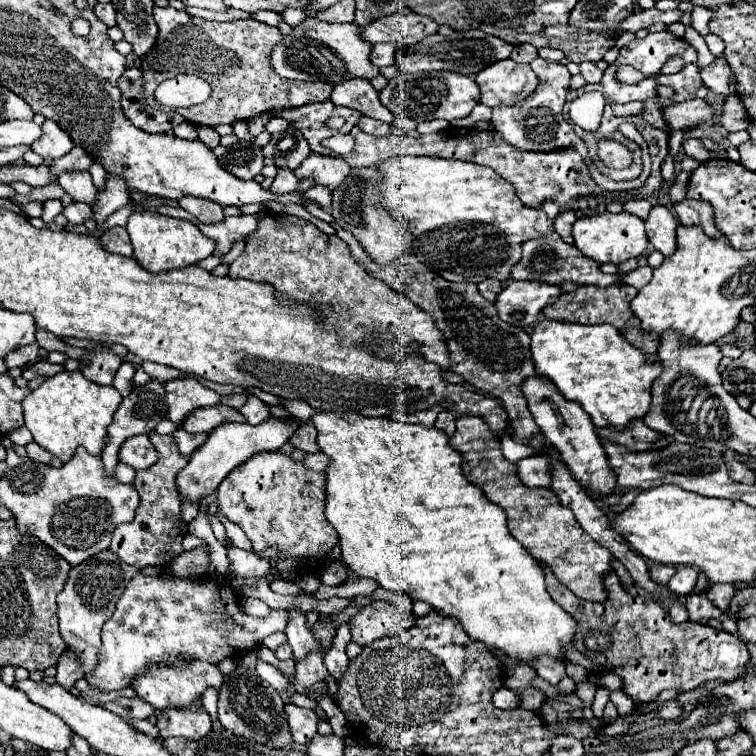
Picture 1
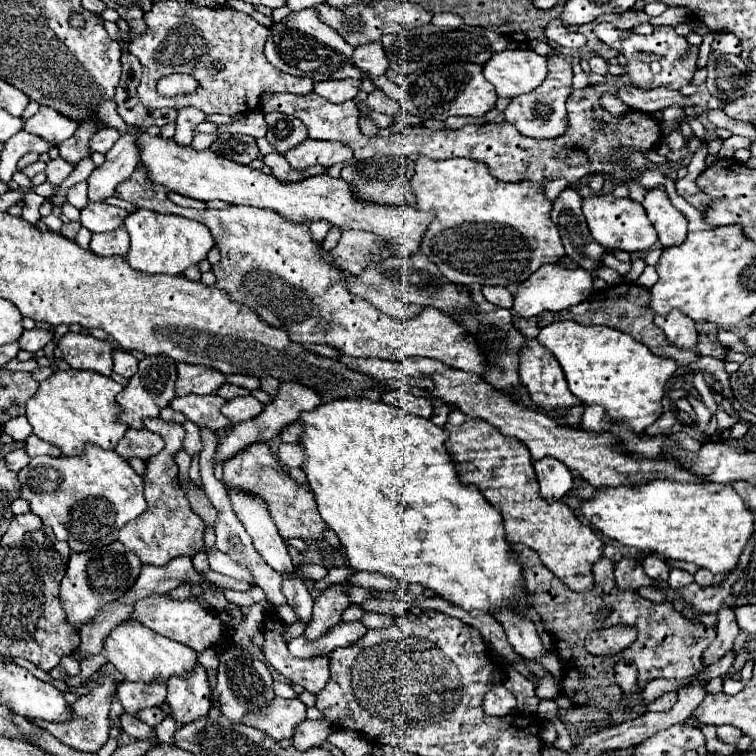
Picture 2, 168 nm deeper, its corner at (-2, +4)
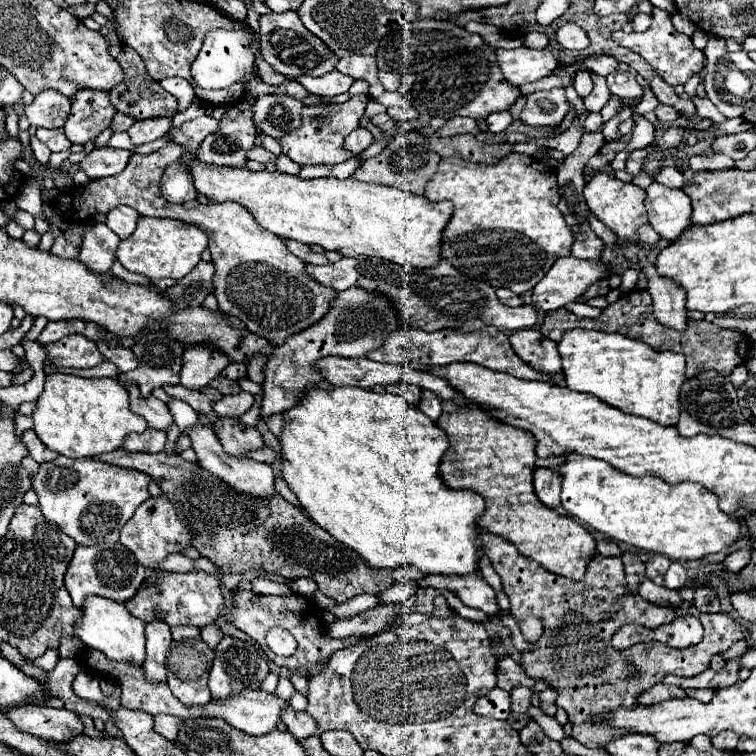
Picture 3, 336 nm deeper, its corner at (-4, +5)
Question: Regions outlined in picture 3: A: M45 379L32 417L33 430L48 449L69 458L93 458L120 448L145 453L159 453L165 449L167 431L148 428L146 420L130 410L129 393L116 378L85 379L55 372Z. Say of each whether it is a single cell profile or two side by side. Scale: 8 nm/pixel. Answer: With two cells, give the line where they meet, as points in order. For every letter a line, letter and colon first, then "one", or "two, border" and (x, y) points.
A: two, border (147, 428), (142, 432), (131, 432), (123, 441), (123, 447)

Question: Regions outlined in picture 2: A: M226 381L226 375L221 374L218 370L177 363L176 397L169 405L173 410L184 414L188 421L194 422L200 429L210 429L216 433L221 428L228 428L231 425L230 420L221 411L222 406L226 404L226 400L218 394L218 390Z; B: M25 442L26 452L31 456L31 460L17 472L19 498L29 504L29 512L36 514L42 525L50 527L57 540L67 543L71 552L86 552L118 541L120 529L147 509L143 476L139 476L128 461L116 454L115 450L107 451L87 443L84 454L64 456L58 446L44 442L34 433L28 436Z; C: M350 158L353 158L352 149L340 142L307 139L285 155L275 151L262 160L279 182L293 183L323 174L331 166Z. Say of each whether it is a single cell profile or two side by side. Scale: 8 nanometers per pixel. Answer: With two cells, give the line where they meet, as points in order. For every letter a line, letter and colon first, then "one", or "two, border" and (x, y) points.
A: two, border (217, 393), (203, 395), (188, 394), (176, 397)
B: two, border (63, 455), (40, 454), (31, 457)
C: two, border (285, 155), (287, 162), (296, 169), (308, 168), (314, 164), (321, 165), (325, 169)

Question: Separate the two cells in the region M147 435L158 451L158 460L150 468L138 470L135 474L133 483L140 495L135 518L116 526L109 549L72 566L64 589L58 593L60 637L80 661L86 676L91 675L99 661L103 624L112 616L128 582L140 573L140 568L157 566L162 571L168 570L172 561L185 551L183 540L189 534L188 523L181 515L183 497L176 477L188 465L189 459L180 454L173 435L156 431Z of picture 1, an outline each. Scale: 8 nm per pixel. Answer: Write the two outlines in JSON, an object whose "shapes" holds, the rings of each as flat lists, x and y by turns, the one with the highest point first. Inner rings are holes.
{"shapes":[[[156,431,147,435,158,451,158,460,150,468,136,472,133,483,140,495,136,516,132,522,116,526,109,549,126,564,138,568,157,566,166,571,172,561,185,551,183,540,189,534,188,523,181,515,183,497,176,482,178,473,188,465,189,459,180,454,173,435,158,434]],[[107,549,72,566,68,572,64,589,57,597,59,632,67,649,80,661,86,676,91,675,99,661,103,624,112,616,128,582,135,578,140,570,136,566,121,562,120,557]]]}

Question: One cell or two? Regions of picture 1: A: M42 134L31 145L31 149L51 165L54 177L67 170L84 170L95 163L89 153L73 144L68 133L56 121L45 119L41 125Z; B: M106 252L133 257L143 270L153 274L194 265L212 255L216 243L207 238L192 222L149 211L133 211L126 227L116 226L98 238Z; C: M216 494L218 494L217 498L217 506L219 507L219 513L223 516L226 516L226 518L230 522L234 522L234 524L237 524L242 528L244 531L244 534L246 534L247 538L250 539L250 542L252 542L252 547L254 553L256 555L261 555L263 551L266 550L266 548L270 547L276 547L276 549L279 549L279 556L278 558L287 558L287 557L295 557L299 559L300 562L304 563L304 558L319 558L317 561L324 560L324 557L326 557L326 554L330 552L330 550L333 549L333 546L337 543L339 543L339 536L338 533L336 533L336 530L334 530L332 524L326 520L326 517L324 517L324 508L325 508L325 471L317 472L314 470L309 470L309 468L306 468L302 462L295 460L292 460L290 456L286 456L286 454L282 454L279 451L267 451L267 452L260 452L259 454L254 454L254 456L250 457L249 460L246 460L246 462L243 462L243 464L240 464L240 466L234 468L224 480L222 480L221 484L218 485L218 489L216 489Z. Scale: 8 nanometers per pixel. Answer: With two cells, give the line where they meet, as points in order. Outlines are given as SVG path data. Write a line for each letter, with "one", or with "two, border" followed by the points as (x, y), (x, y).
A: two, border (75, 145), (61, 157), (49, 163)
B: two, border (125, 227), (129, 242), (133, 256)
C: one

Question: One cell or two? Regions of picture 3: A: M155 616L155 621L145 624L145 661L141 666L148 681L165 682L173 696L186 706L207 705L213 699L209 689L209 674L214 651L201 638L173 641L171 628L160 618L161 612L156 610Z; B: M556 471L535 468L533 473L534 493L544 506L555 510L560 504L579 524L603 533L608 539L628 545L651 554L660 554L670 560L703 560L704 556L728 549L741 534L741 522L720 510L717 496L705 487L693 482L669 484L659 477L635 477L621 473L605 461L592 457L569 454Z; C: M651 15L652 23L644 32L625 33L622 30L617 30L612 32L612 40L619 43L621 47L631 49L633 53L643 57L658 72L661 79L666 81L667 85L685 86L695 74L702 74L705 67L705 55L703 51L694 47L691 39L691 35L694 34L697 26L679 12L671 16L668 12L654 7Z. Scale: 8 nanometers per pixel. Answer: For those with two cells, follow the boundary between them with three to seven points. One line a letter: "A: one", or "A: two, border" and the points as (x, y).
A: two, border (172, 640), (165, 653), (165, 682)
B: two, border (557, 471), (560, 476), (561, 503)
C: two, border (671, 16), (671, 23), (680, 32), (690, 36)

